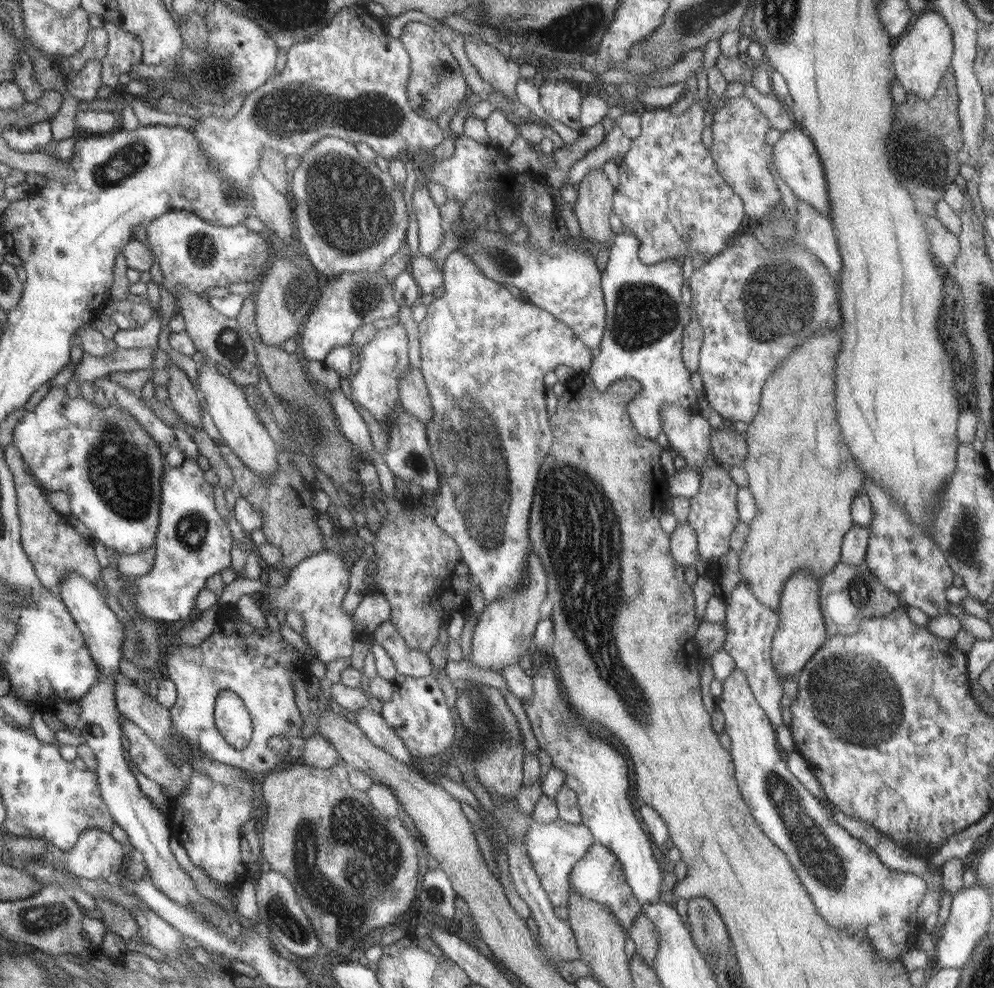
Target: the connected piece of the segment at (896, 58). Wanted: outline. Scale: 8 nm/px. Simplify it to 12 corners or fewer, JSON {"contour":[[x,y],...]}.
{"contour":[[920,12],[891,53],[907,94],[930,99],[953,57],[952,30]]}

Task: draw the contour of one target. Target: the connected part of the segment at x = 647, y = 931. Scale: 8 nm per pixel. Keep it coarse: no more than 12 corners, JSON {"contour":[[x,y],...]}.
{"contour":[[644,912],[628,937],[635,955],[650,968],[658,953],[658,930]]}

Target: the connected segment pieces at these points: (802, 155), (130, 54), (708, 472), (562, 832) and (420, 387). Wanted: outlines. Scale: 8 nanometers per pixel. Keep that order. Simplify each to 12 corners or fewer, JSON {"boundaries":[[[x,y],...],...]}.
{"boundaries":[[[802,128],[773,144],[772,164],[800,200],[830,218],[825,167]],[[109,25],[100,59],[102,86],[117,94],[118,78],[142,63],[142,45]],[[725,466],[702,469],[687,522],[699,556],[712,562],[732,547],[738,486]],[[531,819],[522,842],[554,907],[591,850],[582,823]],[[421,370],[399,382],[401,406],[426,424],[435,416]]]}

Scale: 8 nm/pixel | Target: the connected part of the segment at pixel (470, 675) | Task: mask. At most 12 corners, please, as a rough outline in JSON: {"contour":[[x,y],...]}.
{"contour":[[448,658],[445,671],[458,679],[506,691],[500,673],[479,668],[468,659]]}

